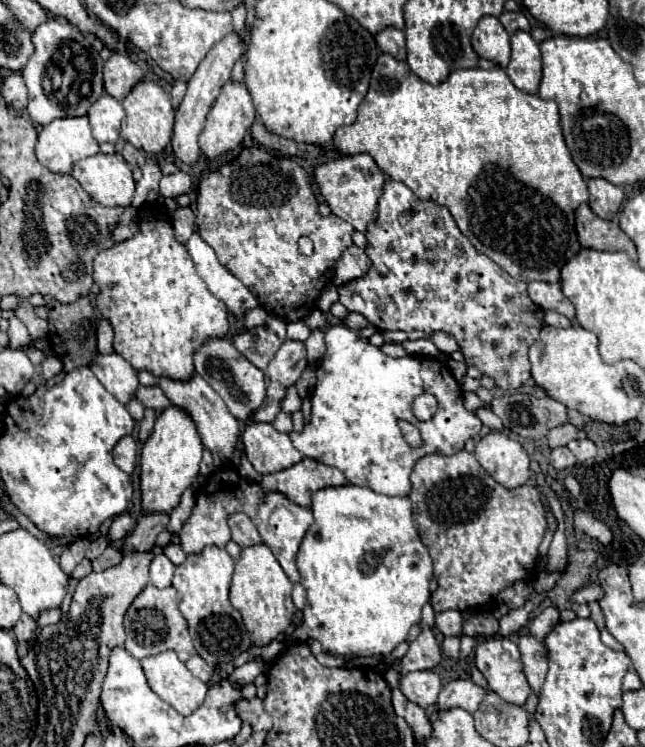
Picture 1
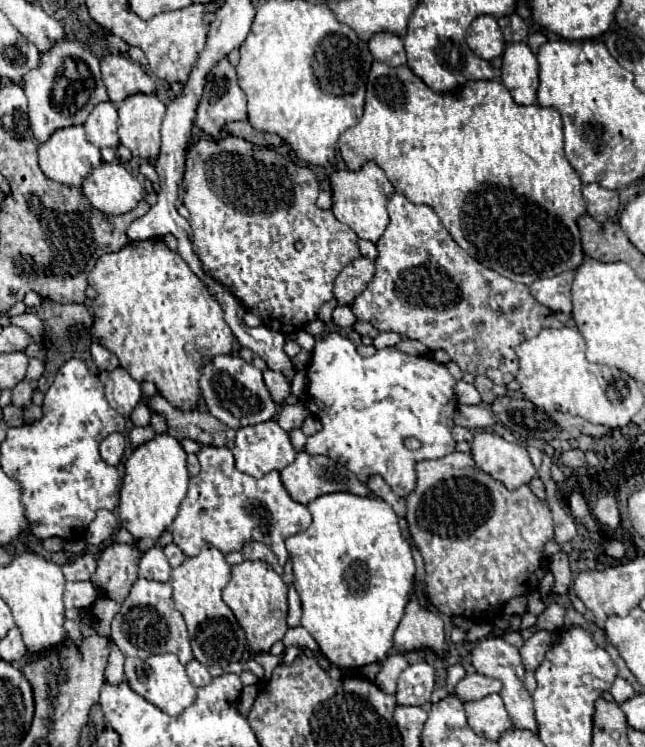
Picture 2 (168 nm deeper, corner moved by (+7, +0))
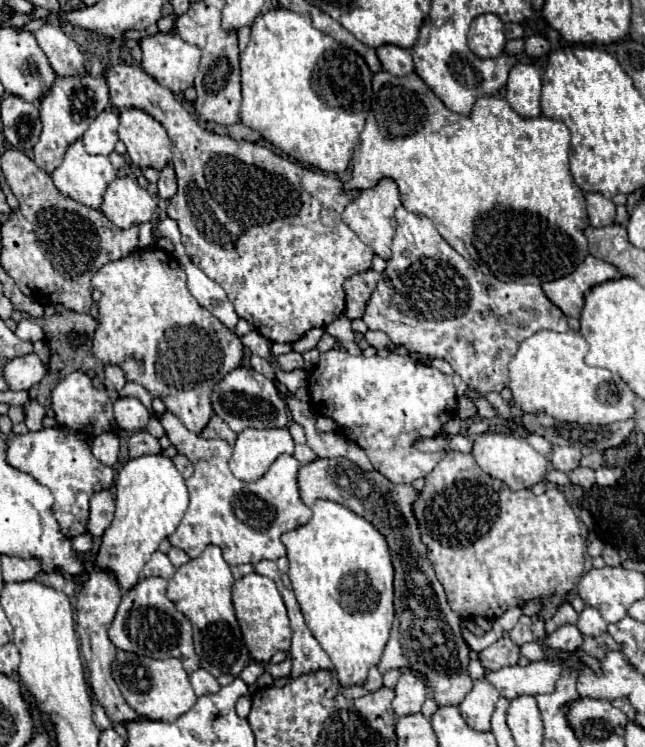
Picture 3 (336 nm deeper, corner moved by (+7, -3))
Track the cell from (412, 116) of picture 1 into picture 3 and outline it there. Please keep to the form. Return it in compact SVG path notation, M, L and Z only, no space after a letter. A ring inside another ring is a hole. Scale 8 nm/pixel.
M382 70L378 74L374 74L372 80L372 88L374 88L374 96L372 96L372 108L370 114L366 118L366 128L360 136L360 148L354 152L352 158L352 180L346 184L346 190L366 190L366 188L374 188L380 178L392 178L402 194L402 204L408 212L418 214L418 216L426 216L434 222L434 228L440 232L440 236L462 256L466 256L468 260L472 260L486 276L494 276L502 282L518 282L518 284L544 284L550 280L558 280L564 278L568 274L572 274L588 256L588 240L584 236L584 228L590 224L588 222L588 214L586 214L586 200L584 200L584 192L574 184L572 176L570 176L570 168L568 168L568 154L570 154L570 132L566 128L564 122L560 120L552 120L546 116L538 116L538 118L520 118L510 104L504 98L498 96L488 96L488 98L480 98L474 104L474 110L470 116L460 116L452 110L448 110L442 100L420 80L420 76L416 72L408 74L408 76L392 76L390 72ZM412 118L418 118L416 126L408 126L412 124Z

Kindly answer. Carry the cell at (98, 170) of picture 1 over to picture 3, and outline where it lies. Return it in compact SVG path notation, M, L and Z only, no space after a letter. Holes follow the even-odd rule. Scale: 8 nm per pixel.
M118 178L108 186L100 212L118 228L130 228L154 220L156 200L136 180Z

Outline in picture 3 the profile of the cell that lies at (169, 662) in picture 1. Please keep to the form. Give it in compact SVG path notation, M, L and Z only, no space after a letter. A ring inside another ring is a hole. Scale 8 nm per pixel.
M118 650L116 660L112 662L112 678L116 680L124 700L138 712L140 718L146 720L176 722L184 712L188 712L196 704L196 694L178 658L156 660Z

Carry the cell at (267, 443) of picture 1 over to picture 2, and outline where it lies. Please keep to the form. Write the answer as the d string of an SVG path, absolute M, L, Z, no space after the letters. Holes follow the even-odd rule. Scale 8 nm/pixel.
M274 419L250 427L240 427L236 433L236 445L232 453L236 459L236 469L252 477L264 477L270 471L282 471L286 465L290 465L296 459L296 451L290 443L288 433Z

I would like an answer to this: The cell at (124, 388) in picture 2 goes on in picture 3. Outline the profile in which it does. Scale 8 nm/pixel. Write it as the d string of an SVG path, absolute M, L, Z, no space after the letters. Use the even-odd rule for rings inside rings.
M118 398L114 402L114 418L116 418L116 424L120 426L120 430L140 432L148 426L150 412L136 398Z

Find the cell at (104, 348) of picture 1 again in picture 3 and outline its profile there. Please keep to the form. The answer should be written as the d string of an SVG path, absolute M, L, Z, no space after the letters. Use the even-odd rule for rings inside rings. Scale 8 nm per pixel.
M106 366L104 372L106 372L106 382L104 382L106 388L120 392L120 390L124 388L124 384L126 384L124 372L122 372L118 366Z

